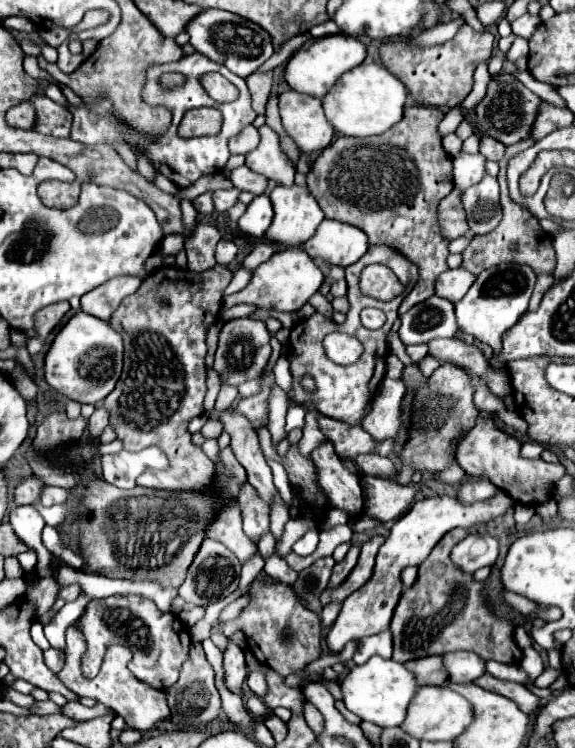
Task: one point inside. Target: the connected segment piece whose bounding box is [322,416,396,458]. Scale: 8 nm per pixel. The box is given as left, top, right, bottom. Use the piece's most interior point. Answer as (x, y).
(350, 441)

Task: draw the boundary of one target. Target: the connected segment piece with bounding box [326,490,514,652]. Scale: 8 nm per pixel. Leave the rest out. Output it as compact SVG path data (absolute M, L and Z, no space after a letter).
M502 490L500 496L482 502L472 502L472 504L466 504L458 496L448 496L448 494L418 500L402 518L394 522L390 530L390 538L386 538L386 542L382 544L376 556L376 568L374 568L374 576L370 578L370 584L362 586L358 592L350 594L342 602L342 612L338 614L334 626L326 634L328 648L332 652L340 652L350 640L360 640L378 634L382 630L388 630L394 608L402 594L400 570L412 564L420 564L446 532L454 528L474 528L476 524L486 524L502 516L510 508L510 504L514 504L514 500L510 500L510 496L506 496L506 492Z

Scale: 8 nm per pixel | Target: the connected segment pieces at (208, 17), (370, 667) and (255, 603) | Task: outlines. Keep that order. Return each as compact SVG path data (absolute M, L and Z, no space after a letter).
M204 10L188 24L186 32L190 34L190 44L196 52L208 56L218 64L224 64L230 72L238 74L240 78L246 78L248 74L256 72L274 52L272 38L264 28L226 10Z
M372 656L366 664L352 666L340 686L346 708L356 716L360 716L362 720L374 722L382 728L400 726L406 718L406 710L414 694L418 692L416 676L404 664L394 660L384 660L382 656Z
M262 570L248 590L248 606L240 612L238 618L224 622L222 632L226 636L232 636L236 630L242 630L246 634L250 652L254 652L258 660L266 660L262 664L268 664L272 670L286 678L290 674L302 672L310 662L318 660L322 626L318 622L318 616L300 604L290 586L268 582L264 576L266 572Z

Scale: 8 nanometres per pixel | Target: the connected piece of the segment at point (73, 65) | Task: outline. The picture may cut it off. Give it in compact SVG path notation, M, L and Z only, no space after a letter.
M68 40L66 42L62 42L62 46L58 48L58 68L64 72L64 74L72 74L80 64L82 64L82 60L84 60L84 56L82 54L72 54L70 50L68 50Z

